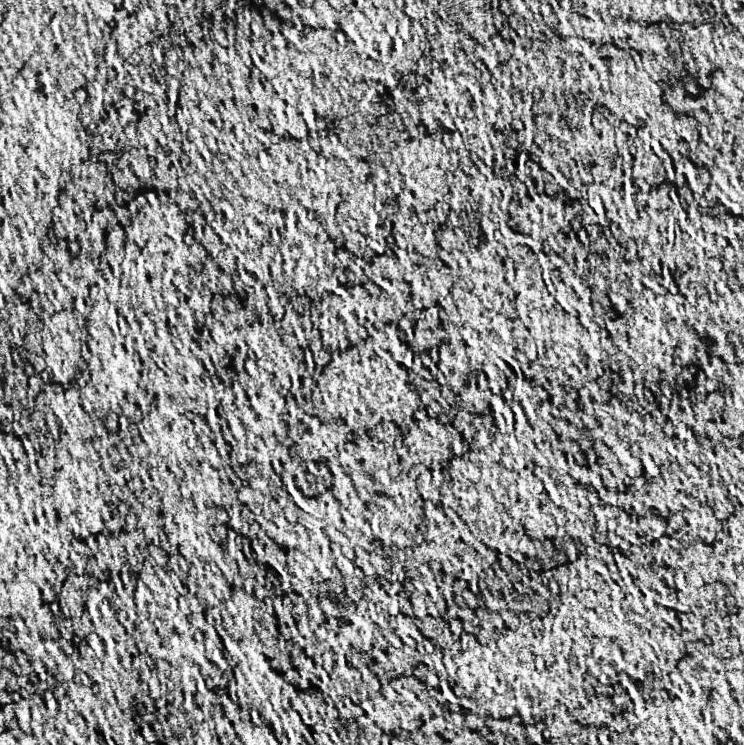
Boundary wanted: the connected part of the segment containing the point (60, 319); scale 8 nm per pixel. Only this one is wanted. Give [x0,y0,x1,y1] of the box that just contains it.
[41,309,89,383]

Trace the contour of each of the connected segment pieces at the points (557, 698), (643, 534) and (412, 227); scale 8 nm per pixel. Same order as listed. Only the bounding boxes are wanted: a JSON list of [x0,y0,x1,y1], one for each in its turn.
[[439,535,685,723],[637,515,667,543],[391,201,449,259]]

